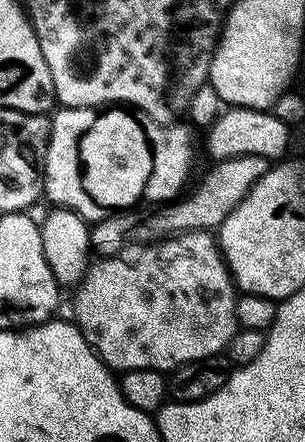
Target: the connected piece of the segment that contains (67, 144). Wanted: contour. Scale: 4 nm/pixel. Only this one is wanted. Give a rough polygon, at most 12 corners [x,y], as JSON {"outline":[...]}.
{"outline":[[96,109],[50,117],[43,191],[88,222],[97,216],[93,159],[81,142]]}

